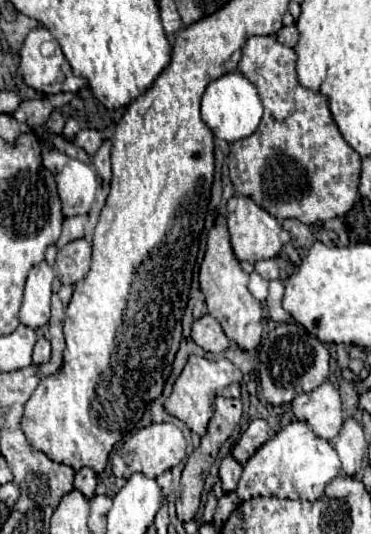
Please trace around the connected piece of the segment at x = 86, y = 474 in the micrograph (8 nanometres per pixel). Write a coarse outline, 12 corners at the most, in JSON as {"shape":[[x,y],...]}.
{"shape":[[80,468],[76,472],[74,486],[92,498],[92,468]]}

